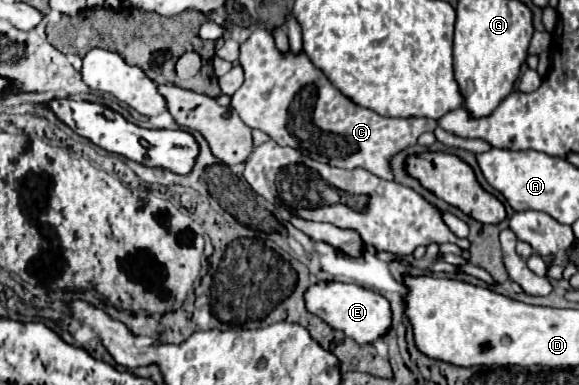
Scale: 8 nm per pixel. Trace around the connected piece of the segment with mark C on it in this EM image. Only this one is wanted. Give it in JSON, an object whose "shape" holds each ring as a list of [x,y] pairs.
{"shape":[[[257,28],[251,34],[251,38],[241,44],[239,64],[245,70],[245,82],[231,96],[233,110],[237,110],[237,114],[249,128],[259,128],[265,134],[269,134],[271,140],[275,140],[277,144],[291,146],[291,148],[299,150],[301,154],[305,154],[307,158],[313,158],[317,162],[325,162],[325,164],[331,164],[337,168],[357,168],[359,166],[385,180],[393,180],[391,158],[397,152],[417,144],[419,136],[425,130],[433,132],[437,128],[437,120],[431,120],[431,118],[395,118],[393,120],[387,116],[379,116],[377,112],[373,112],[369,108],[357,106],[353,100],[343,96],[317,66],[313,66],[311,58],[305,54],[305,50],[281,52],[275,46],[275,40],[273,40],[273,34],[269,28]]]}

